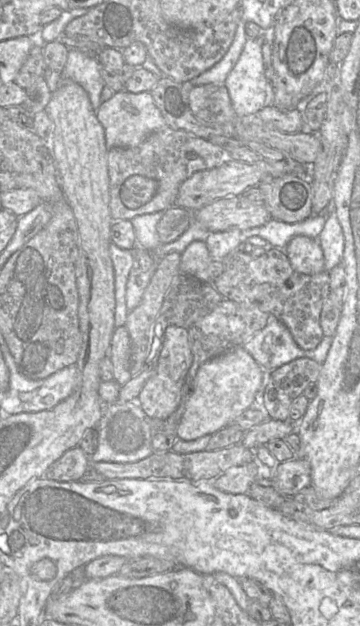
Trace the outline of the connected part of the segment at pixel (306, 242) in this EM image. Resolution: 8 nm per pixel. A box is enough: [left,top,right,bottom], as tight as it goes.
[285,236,325,275]

